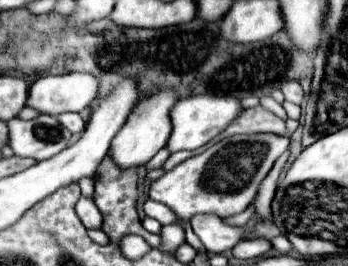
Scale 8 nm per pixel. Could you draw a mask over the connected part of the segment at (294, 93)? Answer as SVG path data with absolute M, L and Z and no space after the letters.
M288 82L282 86L282 92L286 96L288 102L294 102L294 104L300 104L302 98L304 98L304 92L302 92L302 86L298 82Z

